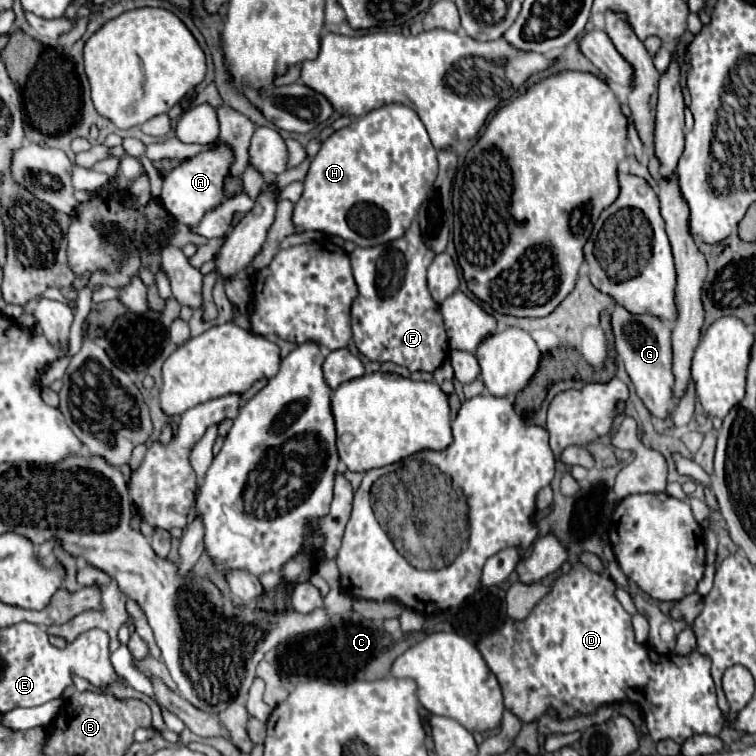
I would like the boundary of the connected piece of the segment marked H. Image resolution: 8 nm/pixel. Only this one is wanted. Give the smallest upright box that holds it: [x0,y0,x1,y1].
[293,105,437,247]

